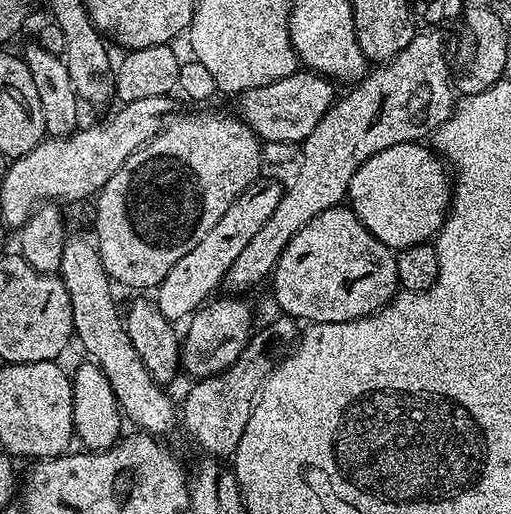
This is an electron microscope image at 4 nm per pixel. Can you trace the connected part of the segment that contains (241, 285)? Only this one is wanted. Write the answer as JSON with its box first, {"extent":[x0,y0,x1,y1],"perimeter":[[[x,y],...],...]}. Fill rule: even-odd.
{"extent":[226,28,460,292],"perimeter":[[[424,28],[424,31],[421,34],[413,33],[411,37],[409,37],[408,43],[404,46],[399,47],[395,51],[396,54],[392,59],[389,60],[385,66],[380,66],[377,70],[369,69],[367,73],[365,73],[364,77],[359,79],[351,87],[352,90],[349,92],[345,98],[342,96],[337,97],[329,108],[329,110],[322,116],[321,120],[318,121],[318,128],[314,128],[312,132],[310,132],[310,136],[307,137],[307,140],[301,143],[300,150],[302,150],[302,154],[300,156],[300,167],[296,170],[296,175],[292,178],[292,183],[287,183],[284,195],[282,196],[282,200],[278,204],[278,208],[274,208],[274,216],[270,216],[270,220],[266,220],[266,224],[262,228],[258,228],[258,232],[255,236],[253,236],[250,240],[250,244],[246,244],[246,248],[242,248],[242,256],[238,256],[238,260],[234,260],[234,264],[228,269],[226,275],[226,286],[229,286],[229,291],[232,292],[244,292],[240,290],[244,290],[247,286],[254,286],[258,282],[262,281],[264,278],[267,279],[269,275],[271,275],[272,269],[278,264],[278,260],[280,259],[280,253],[286,248],[286,244],[290,244],[290,240],[301,230],[307,222],[310,220],[314,220],[314,216],[318,216],[322,212],[326,212],[330,208],[334,208],[335,206],[341,205],[348,198],[348,189],[350,188],[350,184],[354,180],[354,172],[358,172],[358,168],[362,166],[370,158],[370,156],[374,156],[378,152],[382,152],[386,148],[390,148],[394,144],[402,144],[403,142],[420,142],[424,140],[424,137],[431,135],[433,132],[438,129],[442,124],[446,124],[446,120],[452,114],[452,107],[456,105],[458,101],[458,94],[454,89],[454,74],[452,76],[452,61],[456,58],[456,53],[460,50],[460,42],[455,38],[454,35],[448,31],[448,28]]]}

